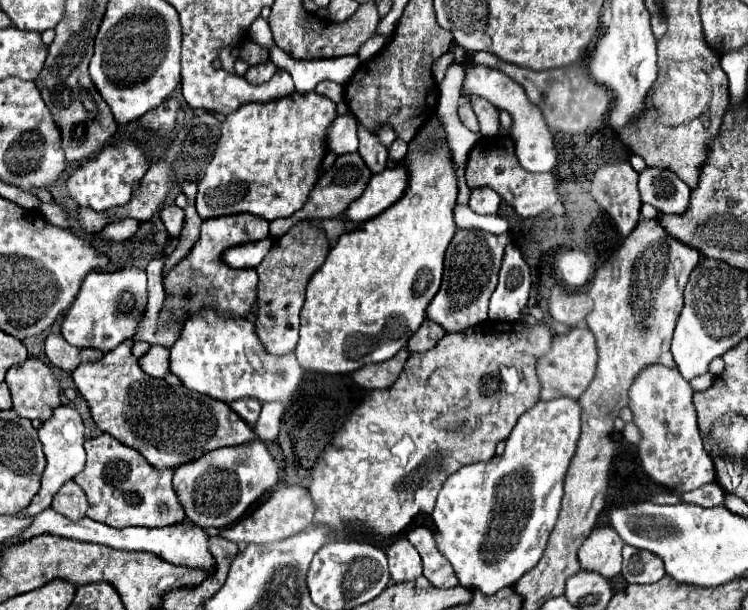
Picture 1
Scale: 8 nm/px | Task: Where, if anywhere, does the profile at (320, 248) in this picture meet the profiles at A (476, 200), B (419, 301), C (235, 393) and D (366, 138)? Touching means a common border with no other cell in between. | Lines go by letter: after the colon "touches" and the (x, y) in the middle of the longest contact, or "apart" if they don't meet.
A: apart
B: touches (317, 270)
C: touches (264, 345)
D: apart

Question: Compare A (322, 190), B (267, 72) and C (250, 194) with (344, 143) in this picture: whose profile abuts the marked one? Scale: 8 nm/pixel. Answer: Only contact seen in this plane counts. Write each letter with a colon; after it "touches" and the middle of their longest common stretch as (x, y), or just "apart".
A: touches (347, 153)
B: apart
C: touches (326, 135)

